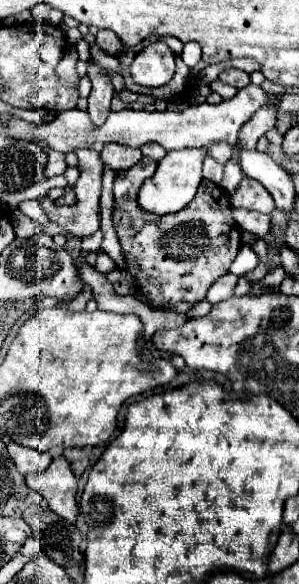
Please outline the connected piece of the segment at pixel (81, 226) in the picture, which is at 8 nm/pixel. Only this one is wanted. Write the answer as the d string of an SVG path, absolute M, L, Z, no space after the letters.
M80 149L80 151L76 151L76 155L80 159L80 163L78 163L80 179L74 185L74 193L76 193L78 203L72 205L72 207L68 207L68 205L60 207L52 199L44 197L44 199L40 199L40 205L42 205L44 213L48 215L48 219L58 223L64 231L68 231L68 233L72 233L76 237L88 237L88 235L92 235L92 233L96 233L100 229L100 215L98 213L100 213L100 189L102 189L102 167L104 167L104 163L102 163L100 155L96 151Z

